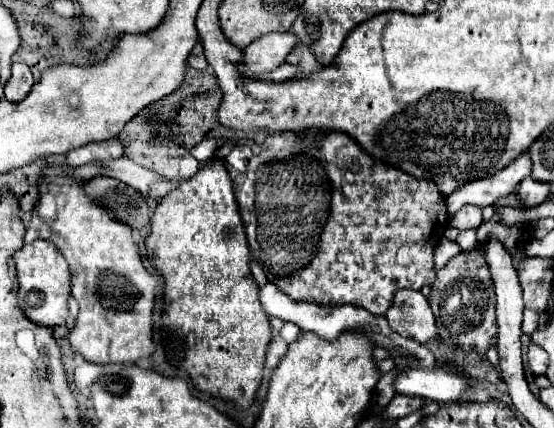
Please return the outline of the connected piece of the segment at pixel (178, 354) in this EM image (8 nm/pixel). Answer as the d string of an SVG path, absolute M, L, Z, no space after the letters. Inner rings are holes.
M211 159L207 163L201 165L201 169L189 179L189 181L183 181L177 189L173 189L171 193L167 193L159 205L155 207L155 213L151 217L151 233L145 237L145 249L147 249L147 259L149 263L159 271L159 275L165 279L165 289L163 289L163 317L161 317L161 337L163 337L163 343L165 343L165 353L167 353L167 361L185 371L191 381L193 381L193 387L197 391L205 391L217 399L223 399L227 403L233 403L235 407L239 409L247 409L253 401L255 401L255 395L257 395L257 389L263 381L263 365L265 365L265 357L267 357L267 351L269 351L269 343L271 343L271 325L269 325L269 319L267 315L263 313L263 307L259 305L259 293L257 293L257 283L255 279L251 277L251 271L249 271L249 247L247 247L247 235L245 235L245 229L243 229L243 221L239 217L239 209L235 205L235 193L231 193L231 177L227 173L227 169L223 167L221 161L217 159ZM193 333L195 335L195 343L193 347L187 345L187 335Z

